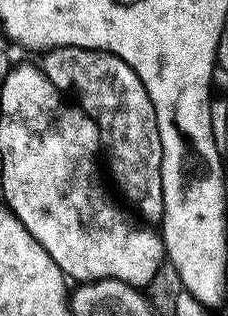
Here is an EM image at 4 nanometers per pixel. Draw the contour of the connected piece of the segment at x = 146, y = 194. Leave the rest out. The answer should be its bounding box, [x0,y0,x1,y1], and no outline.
[43,47,163,225]

